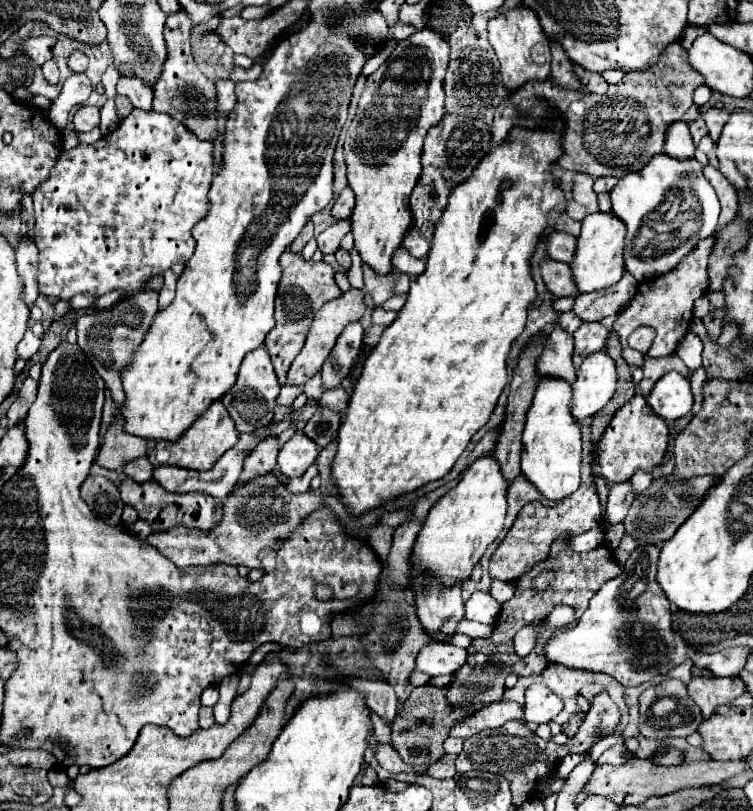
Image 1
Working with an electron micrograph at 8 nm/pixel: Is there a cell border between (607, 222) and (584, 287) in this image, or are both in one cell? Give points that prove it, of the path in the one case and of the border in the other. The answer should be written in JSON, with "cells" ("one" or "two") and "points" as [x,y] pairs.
{"cells":"one","points":[[600,255]]}

